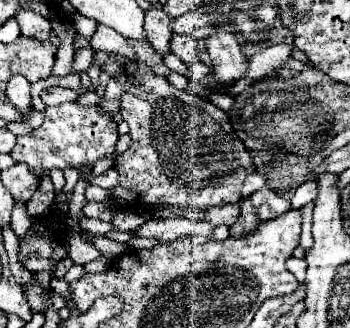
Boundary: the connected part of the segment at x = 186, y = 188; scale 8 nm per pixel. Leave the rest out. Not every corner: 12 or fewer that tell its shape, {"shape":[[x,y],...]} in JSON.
{"shape":[[166,77],[128,85],[114,201],[242,203],[256,167],[226,113]]}

